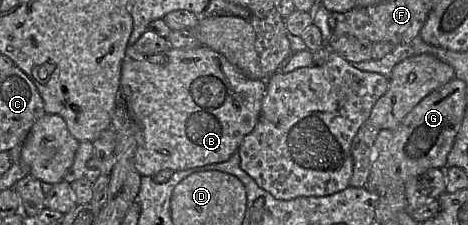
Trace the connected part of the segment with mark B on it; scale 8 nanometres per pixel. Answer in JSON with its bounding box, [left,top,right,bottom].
[119,46,267,177]

